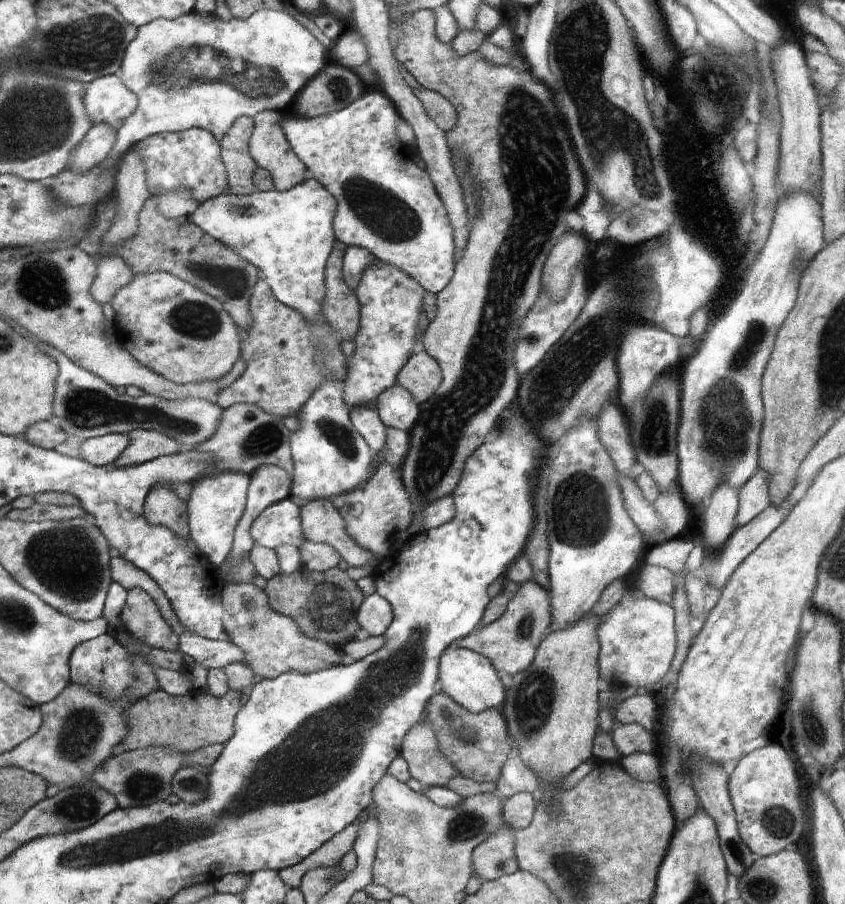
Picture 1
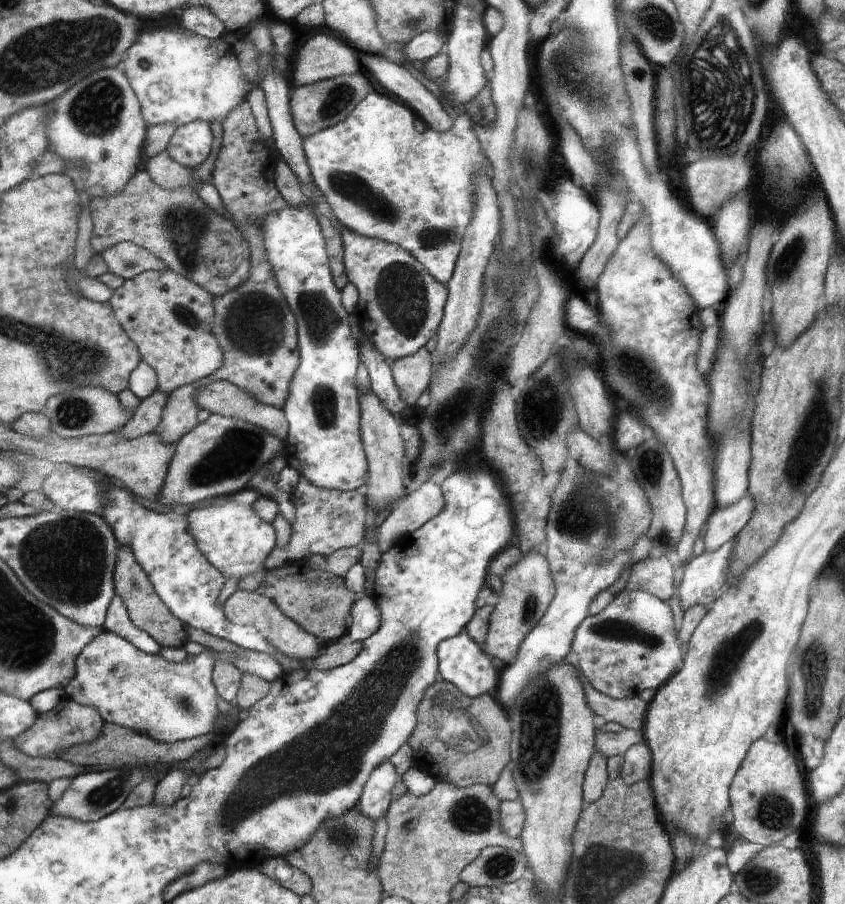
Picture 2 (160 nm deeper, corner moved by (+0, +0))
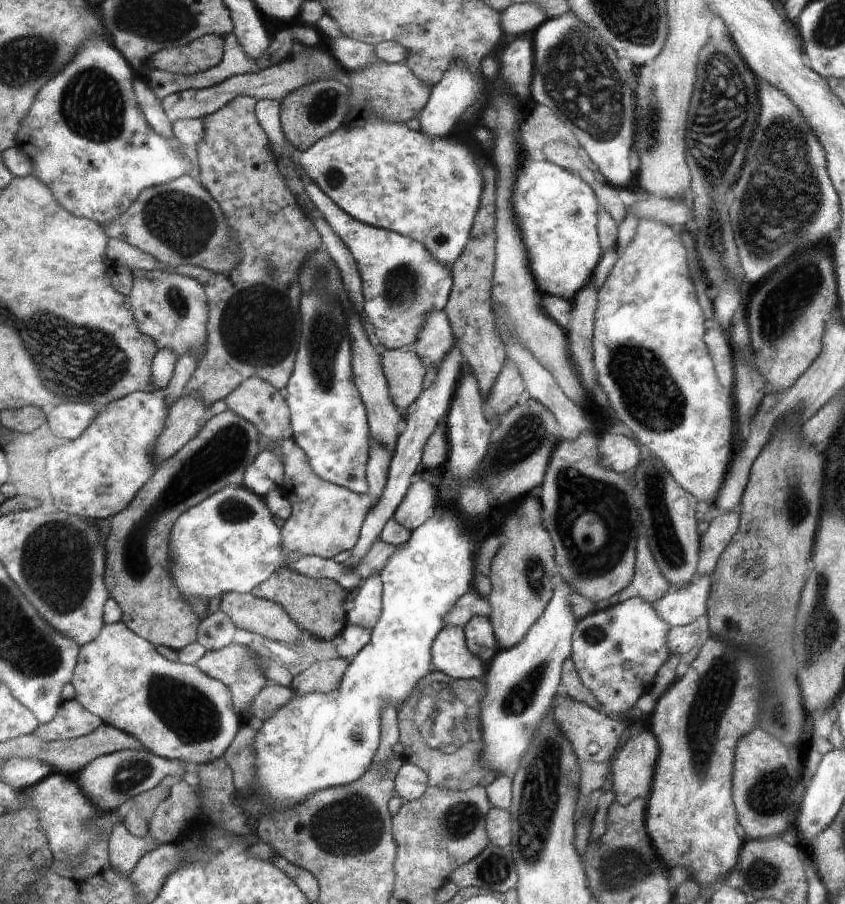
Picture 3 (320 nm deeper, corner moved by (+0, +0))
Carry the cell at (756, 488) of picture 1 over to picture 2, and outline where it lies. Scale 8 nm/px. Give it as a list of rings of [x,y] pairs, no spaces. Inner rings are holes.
[[[748,492],[731,505],[714,509],[709,518],[704,534],[705,550],[715,551],[736,535],[748,524],[752,513],[756,510],[756,502]]]

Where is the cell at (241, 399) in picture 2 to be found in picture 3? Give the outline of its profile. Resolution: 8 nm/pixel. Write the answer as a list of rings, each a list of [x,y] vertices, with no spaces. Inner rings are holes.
[[[250,377],[237,389],[234,389],[225,400],[228,409],[232,409],[253,423],[258,432],[268,440],[276,442],[293,436],[292,415],[289,411],[288,401],[283,395],[283,391],[279,391],[277,387],[272,386],[265,379]]]

